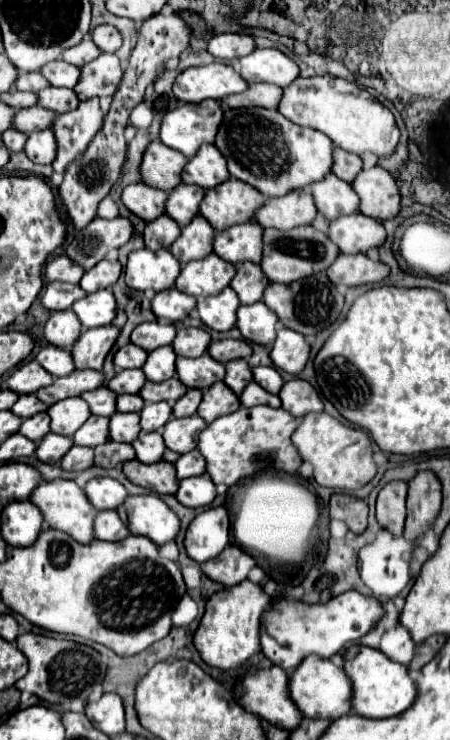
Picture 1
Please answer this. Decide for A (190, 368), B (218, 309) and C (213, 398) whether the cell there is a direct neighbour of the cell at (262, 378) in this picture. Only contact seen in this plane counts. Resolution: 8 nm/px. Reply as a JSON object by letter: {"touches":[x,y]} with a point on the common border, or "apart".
{"A":"apart","B":"apart","C":"apart"}

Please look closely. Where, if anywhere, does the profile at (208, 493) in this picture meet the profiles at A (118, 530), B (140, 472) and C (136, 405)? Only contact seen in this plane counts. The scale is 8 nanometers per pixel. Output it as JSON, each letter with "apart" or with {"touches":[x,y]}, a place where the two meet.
{"A":"apart","B":{"touches":[177,489]},"C":"apart"}

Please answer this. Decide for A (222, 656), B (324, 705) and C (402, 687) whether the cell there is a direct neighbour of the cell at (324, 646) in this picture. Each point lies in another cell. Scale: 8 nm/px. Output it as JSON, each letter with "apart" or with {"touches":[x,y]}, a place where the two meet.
{"A":{"touches":[261,625]},"B":{"touches":[310,655]},"C":{"touches":[349,644]}}

